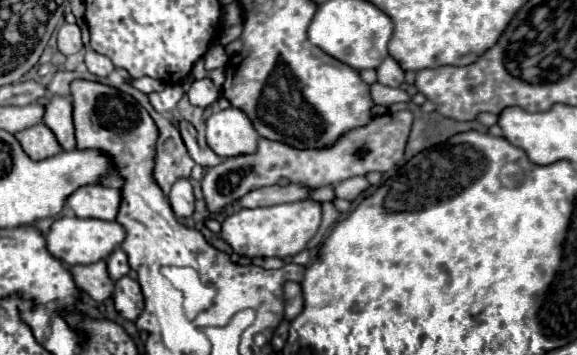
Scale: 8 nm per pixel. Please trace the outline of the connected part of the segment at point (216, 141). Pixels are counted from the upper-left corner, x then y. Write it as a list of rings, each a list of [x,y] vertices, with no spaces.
[[[236,108],[218,110],[206,120],[206,142],[220,158],[254,154],[260,134],[256,134],[246,114]]]

